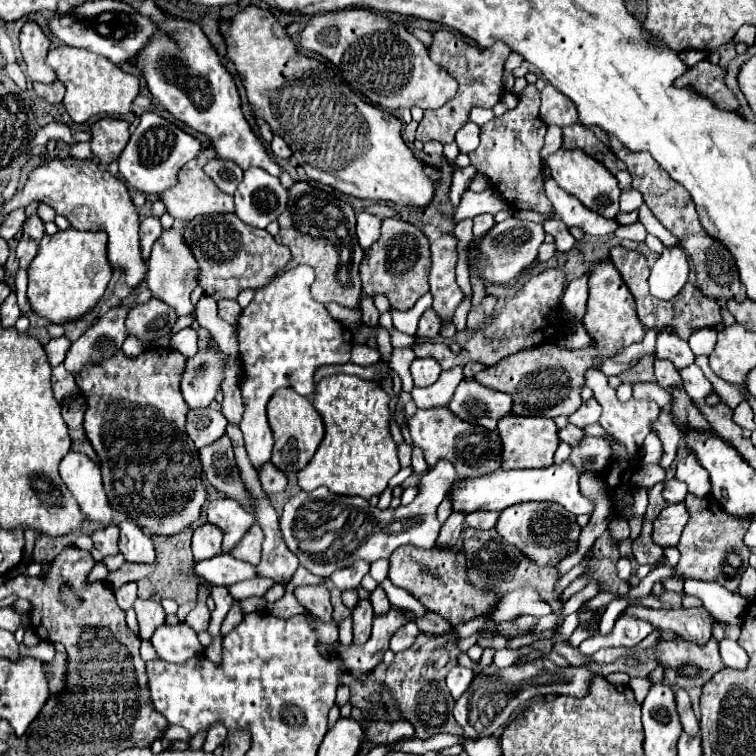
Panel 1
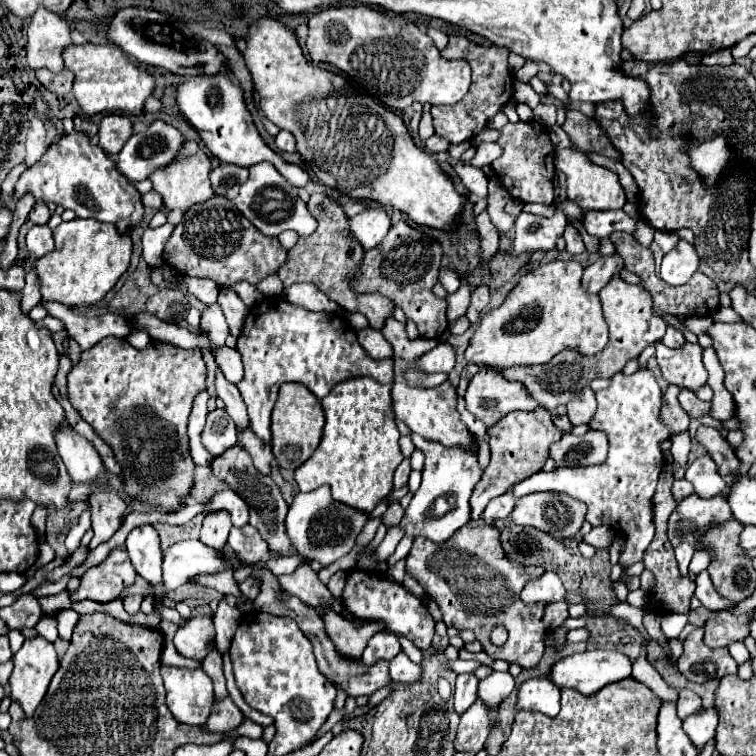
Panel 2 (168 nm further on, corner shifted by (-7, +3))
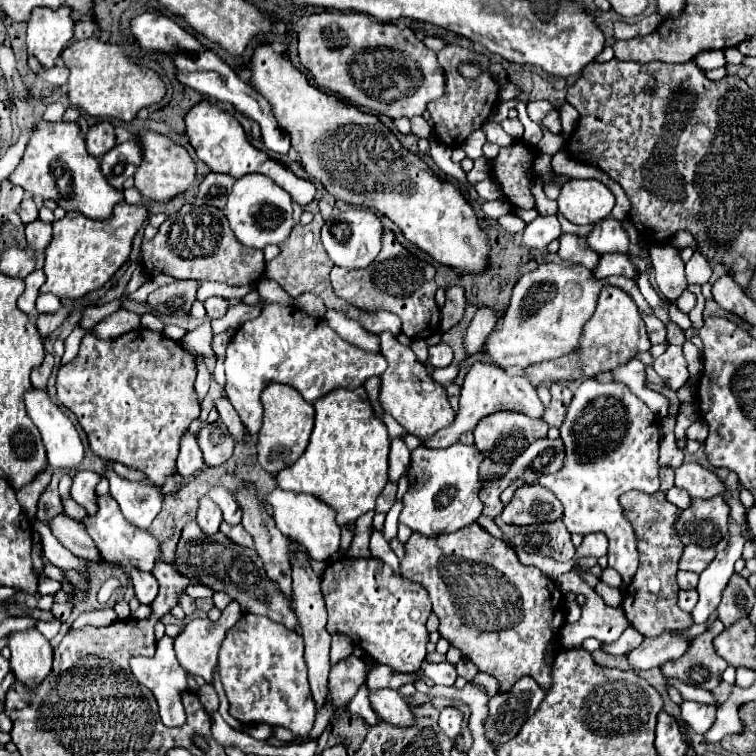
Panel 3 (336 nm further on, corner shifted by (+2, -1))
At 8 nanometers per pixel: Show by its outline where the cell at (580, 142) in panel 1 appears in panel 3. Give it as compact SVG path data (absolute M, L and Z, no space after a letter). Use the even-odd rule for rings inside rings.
M550 110L548 114L546 114L546 118L542 120L542 124L544 124L544 128L548 128L552 134L560 134L560 116L558 116L558 110Z

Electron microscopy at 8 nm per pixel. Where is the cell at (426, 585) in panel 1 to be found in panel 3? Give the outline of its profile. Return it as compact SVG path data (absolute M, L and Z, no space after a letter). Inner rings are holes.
M476 522L456 530L454 534L438 534L438 538L426 538L414 532L404 544L404 558L400 560L400 574L408 580L426 586L432 612L438 616L438 634L446 638L454 648L462 652L464 658L476 664L480 672L486 672L498 680L498 690L508 692L522 676L534 678L544 690L550 690L550 670L548 662L550 648L558 644L558 630L566 622L564 606L554 606L552 582L536 566L524 566L516 552L502 540L492 538Z

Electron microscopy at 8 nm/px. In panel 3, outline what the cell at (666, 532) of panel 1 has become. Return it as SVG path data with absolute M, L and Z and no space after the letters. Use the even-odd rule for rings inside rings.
M722 496L708 500L692 500L692 504L678 516L676 532L684 544L716 546L728 536L730 506Z

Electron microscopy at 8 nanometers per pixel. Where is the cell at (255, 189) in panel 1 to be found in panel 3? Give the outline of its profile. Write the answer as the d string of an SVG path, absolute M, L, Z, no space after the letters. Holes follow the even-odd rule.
M246 174L240 180L236 180L228 196L224 214L238 242L248 248L258 248L258 250L262 250L268 244L284 242L294 226L290 194L286 194L286 190L282 190L276 182L272 182L270 178L262 174Z

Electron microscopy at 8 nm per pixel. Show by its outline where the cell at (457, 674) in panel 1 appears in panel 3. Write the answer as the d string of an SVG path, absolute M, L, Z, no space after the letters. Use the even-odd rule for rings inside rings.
M444 708L440 712L440 718L438 718L438 726L444 730L444 734L454 740L458 734L460 734L460 728L462 728L462 714L456 710L456 708Z

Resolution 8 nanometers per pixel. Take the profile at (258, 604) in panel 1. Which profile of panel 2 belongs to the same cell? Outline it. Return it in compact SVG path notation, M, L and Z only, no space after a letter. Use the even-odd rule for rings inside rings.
M299 566L293 574L279 576L279 586L283 586L283 592L295 594L315 610L331 600L327 586L317 580L317 574L309 566Z

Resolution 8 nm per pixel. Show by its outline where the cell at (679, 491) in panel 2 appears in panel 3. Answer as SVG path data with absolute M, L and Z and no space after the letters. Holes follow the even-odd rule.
M670 488L666 492L666 500L672 502L674 506L678 506L680 510L684 510L686 506L690 506L690 502L692 502L690 494L686 494L686 490L680 490L680 488Z

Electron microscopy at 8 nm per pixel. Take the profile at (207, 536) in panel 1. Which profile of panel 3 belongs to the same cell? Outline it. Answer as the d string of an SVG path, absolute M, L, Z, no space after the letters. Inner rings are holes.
M204 496L200 500L196 520L206 534L216 534L220 528L220 522L222 522L222 510L218 510L218 504L214 504L208 496Z

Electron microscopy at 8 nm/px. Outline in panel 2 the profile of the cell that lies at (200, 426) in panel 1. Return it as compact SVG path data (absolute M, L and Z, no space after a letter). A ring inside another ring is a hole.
M213 410L207 414L207 422L201 434L203 446L213 454L219 456L229 446L237 442L237 428L231 418L227 418L225 410Z

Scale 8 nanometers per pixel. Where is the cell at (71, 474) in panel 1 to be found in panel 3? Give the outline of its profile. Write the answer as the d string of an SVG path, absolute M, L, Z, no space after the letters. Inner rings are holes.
M32 386L24 394L24 400L26 400L28 416L32 418L32 422L40 430L40 436L42 436L42 442L44 442L50 466L52 468L62 468L62 470L70 470L70 468L78 466L82 462L82 458L84 458L84 446L80 442L80 436L78 436L74 424L64 416L64 412L48 398L48 392L46 390L38 390L38 388Z

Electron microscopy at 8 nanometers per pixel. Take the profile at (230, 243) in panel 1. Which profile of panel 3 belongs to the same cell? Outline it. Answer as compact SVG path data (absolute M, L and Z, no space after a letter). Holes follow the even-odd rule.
M184 204L176 214L158 228L158 234L142 242L142 266L150 274L166 274L172 278L214 280L230 286L254 284L264 274L264 252L246 248L236 242L222 210L214 206Z

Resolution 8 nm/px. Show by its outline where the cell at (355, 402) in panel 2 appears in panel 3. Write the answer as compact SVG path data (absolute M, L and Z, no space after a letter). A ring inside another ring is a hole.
M364 388L332 390L330 394L318 398L314 402L314 408L316 408L316 422L306 452L292 466L280 470L276 474L276 482L278 488L282 490L292 490L296 494L314 494L316 498L322 498L322 502L326 502L336 510L336 522L340 526L348 526L354 524L358 516L374 510L376 498L388 482L388 450L390 450L388 430L382 424L382 420L374 416L374 410L368 402Z

